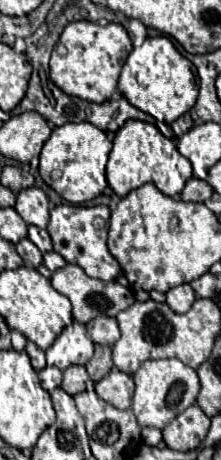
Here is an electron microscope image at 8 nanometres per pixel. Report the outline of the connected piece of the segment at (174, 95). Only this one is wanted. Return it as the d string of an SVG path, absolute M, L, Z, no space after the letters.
M153 36L131 50L119 76L119 92L135 108L151 114L157 122L171 124L189 112L197 100L195 68L185 56L179 54L167 36Z

